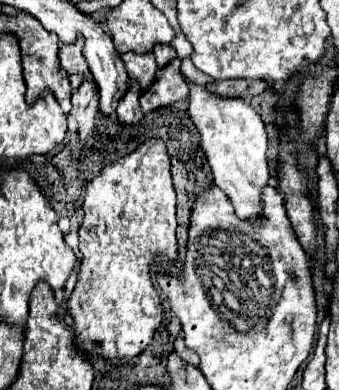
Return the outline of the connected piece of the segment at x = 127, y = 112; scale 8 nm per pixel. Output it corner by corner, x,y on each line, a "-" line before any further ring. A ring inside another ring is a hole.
133,84
133,88
129,88
127,94
121,98
117,106
117,118
121,124
135,124
143,118
143,112
139,106
139,94
141,94
141,88

